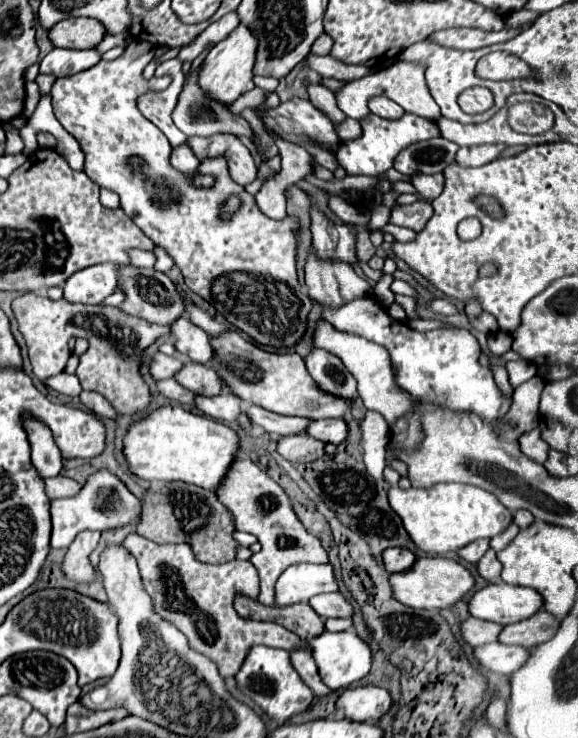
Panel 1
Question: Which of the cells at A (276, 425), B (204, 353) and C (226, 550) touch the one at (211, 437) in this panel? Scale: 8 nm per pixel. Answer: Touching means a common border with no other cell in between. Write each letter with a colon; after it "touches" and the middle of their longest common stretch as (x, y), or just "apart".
A: apart
B: apart
C: touches (188, 483)

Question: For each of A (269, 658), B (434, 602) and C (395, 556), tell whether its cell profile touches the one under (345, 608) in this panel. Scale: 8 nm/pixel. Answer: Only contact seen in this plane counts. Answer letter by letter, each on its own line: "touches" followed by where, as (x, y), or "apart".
A: apart
B: apart
C: apart

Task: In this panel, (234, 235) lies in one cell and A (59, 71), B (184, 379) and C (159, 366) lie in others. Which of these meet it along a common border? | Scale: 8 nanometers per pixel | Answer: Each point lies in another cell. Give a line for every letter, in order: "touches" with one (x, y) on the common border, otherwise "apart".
A: touches (80, 71)
B: apart
C: apart

